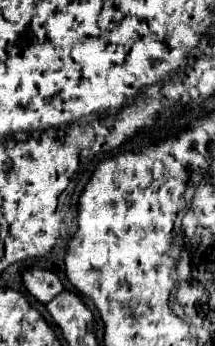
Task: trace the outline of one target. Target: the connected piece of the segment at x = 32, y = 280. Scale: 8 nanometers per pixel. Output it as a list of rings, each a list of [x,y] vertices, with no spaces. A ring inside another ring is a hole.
[[[27,269],[23,273],[23,283],[27,287],[27,291],[39,301],[39,303],[49,303],[53,297],[57,297],[63,291],[63,283],[61,279],[47,269]]]

